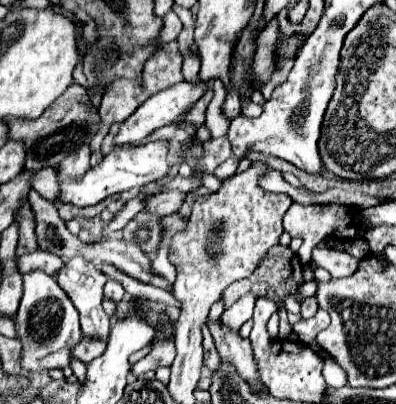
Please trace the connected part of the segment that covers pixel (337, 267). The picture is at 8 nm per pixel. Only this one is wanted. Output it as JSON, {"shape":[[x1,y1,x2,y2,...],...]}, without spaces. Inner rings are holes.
{"shape":[[314,248,312,260,316,260,318,266,326,268,332,278,344,278,358,270,360,260,346,260,342,254,348,254,348,252,338,252,332,248]]}

